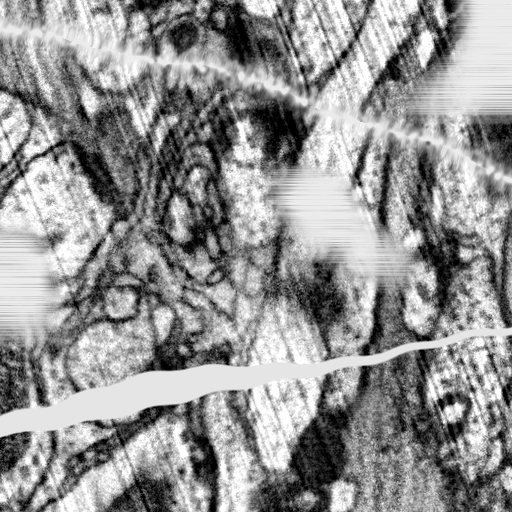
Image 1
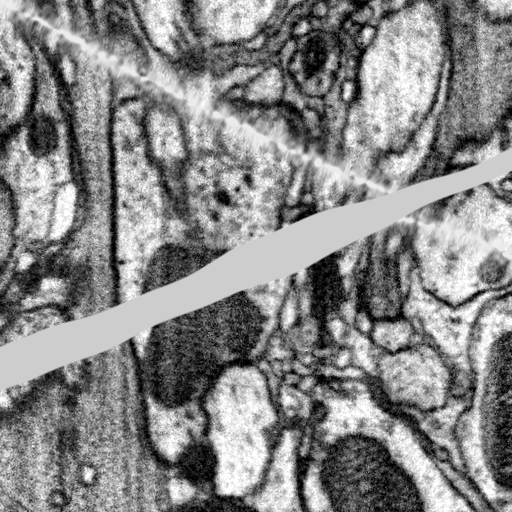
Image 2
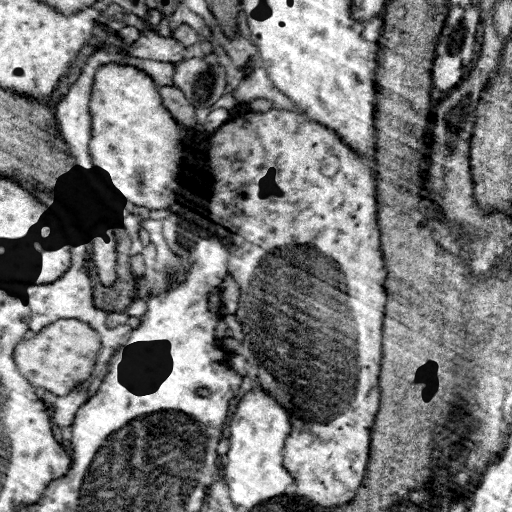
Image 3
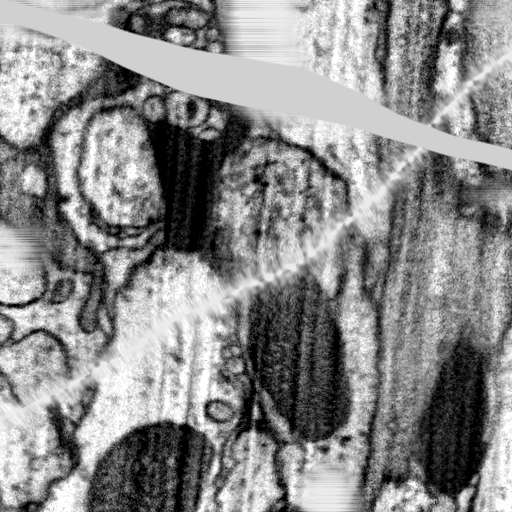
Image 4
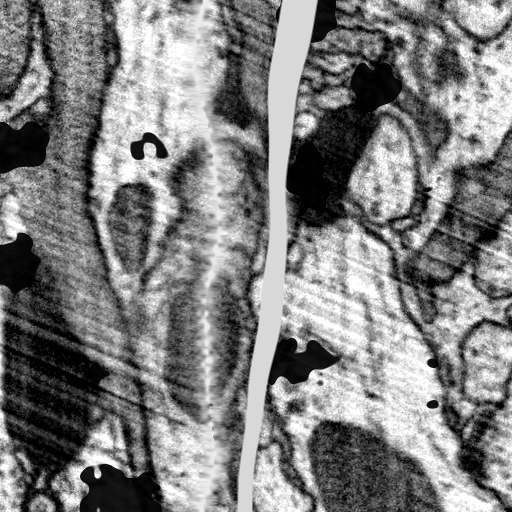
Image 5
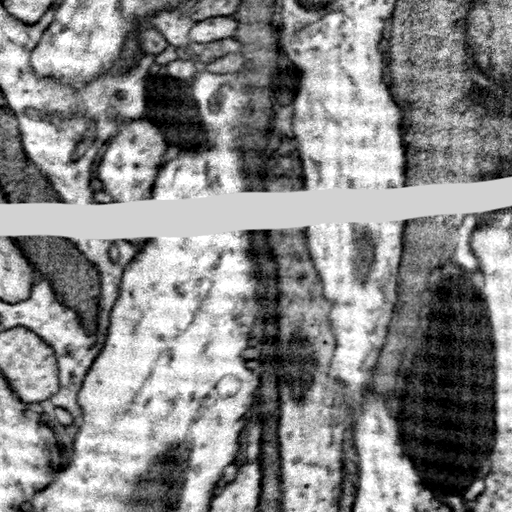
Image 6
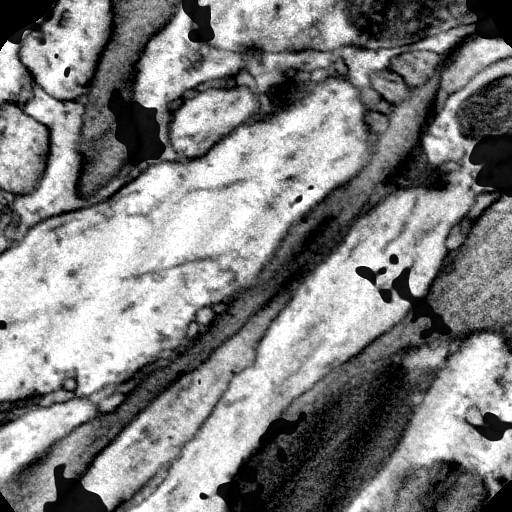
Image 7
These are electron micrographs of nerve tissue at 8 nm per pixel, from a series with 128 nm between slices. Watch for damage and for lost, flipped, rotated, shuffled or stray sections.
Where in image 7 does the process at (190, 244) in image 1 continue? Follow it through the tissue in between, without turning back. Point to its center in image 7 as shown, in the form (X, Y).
(199, 125)

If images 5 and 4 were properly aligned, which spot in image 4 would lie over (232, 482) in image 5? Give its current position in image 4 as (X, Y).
(271, 485)

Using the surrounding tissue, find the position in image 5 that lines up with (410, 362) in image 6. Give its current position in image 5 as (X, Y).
(87, 331)

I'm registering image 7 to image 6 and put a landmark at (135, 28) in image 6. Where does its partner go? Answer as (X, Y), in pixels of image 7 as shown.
(320, 20)

